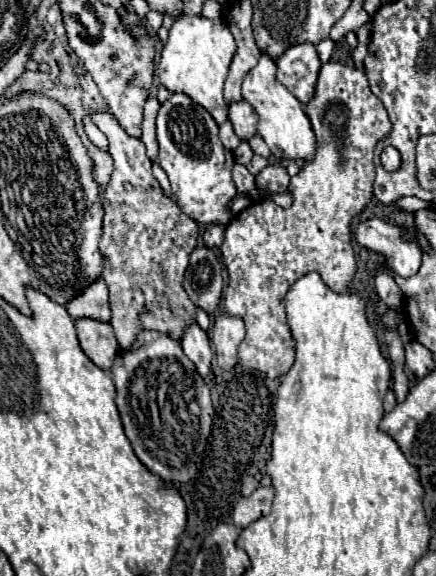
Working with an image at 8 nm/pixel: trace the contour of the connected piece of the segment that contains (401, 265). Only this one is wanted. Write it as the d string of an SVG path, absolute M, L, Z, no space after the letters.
M380 218L360 222L354 230L354 240L358 242L358 246L382 254L390 268L404 278L414 276L420 268L418 242L400 238L400 228L386 224Z

